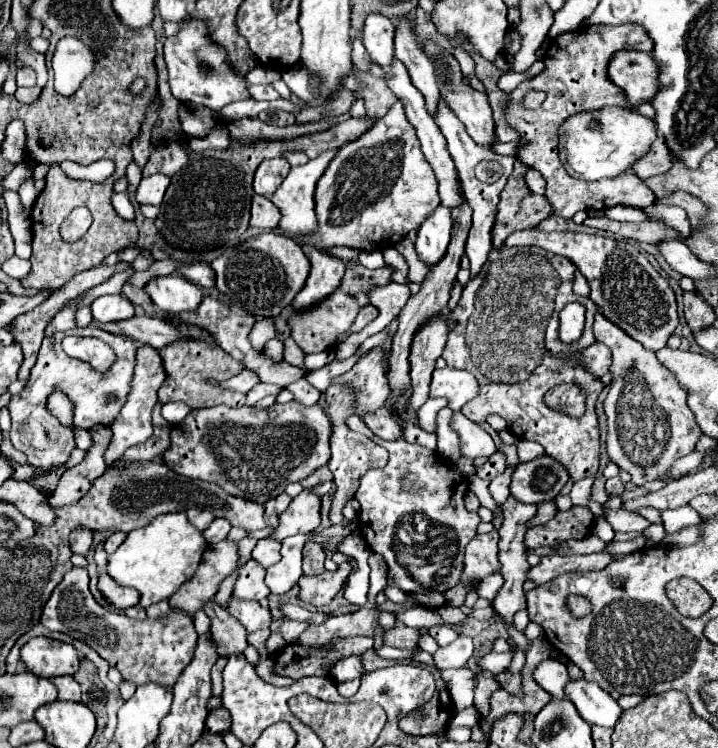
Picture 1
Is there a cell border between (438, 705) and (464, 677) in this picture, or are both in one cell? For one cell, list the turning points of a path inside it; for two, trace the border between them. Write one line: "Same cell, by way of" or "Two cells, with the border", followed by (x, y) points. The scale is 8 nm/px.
Two cells, with the border (439, 669), (439, 672), (441, 672), (441, 676), (445, 681), (447, 690), (449, 691), (455, 710)

